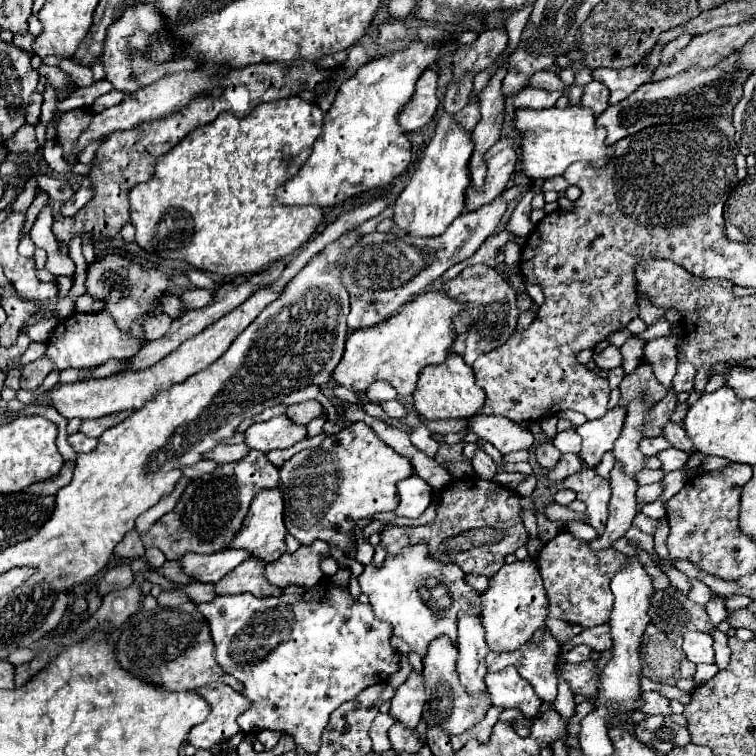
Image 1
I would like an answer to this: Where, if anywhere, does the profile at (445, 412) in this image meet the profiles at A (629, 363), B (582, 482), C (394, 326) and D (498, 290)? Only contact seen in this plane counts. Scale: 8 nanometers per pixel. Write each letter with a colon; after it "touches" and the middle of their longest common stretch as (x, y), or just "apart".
A: apart
B: apart
C: touches (426, 366)
D: touches (462, 357)

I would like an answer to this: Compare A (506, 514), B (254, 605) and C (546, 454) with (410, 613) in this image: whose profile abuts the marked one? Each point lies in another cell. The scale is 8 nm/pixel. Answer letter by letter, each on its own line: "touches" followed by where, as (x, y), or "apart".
A: touches (430, 555)
B: touches (380, 618)
C: apart

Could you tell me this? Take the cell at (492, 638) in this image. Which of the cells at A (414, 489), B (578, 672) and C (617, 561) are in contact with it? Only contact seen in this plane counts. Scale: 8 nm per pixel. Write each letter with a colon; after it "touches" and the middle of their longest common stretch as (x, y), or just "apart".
A: apart
B: apart
C: touches (543, 587)

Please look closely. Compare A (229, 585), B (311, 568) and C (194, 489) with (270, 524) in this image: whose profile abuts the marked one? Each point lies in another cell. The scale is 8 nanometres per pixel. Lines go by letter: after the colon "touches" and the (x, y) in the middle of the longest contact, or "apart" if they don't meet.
A: touches (258, 558)
B: touches (277, 559)
C: touches (247, 512)

